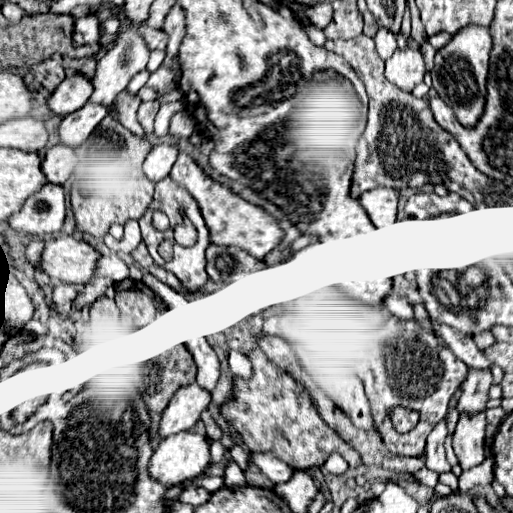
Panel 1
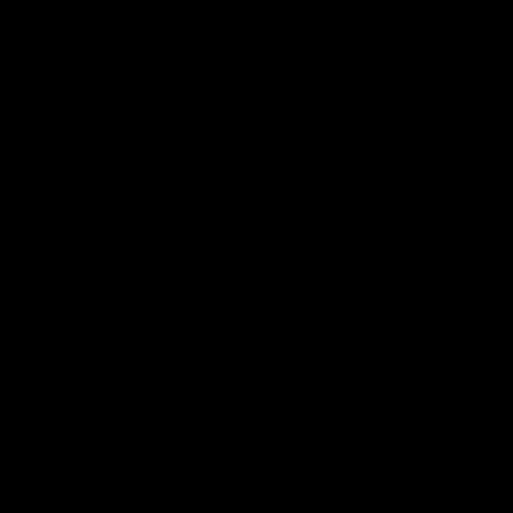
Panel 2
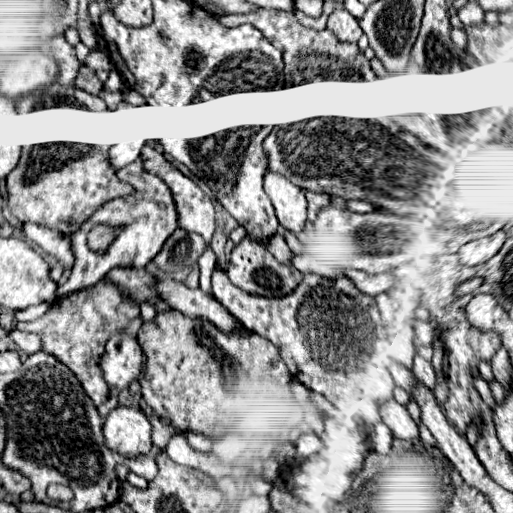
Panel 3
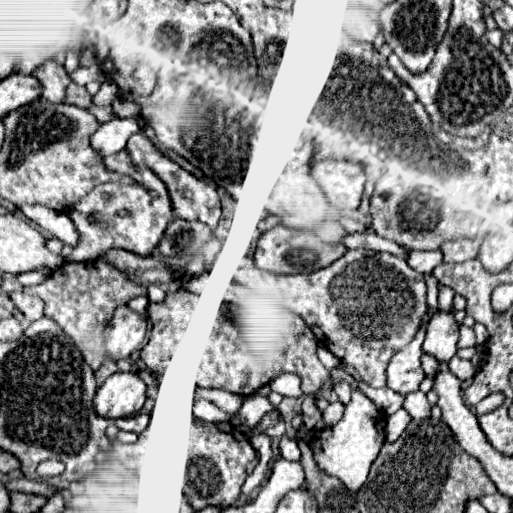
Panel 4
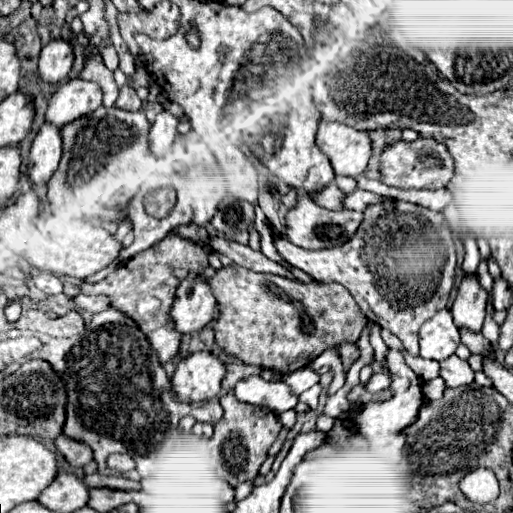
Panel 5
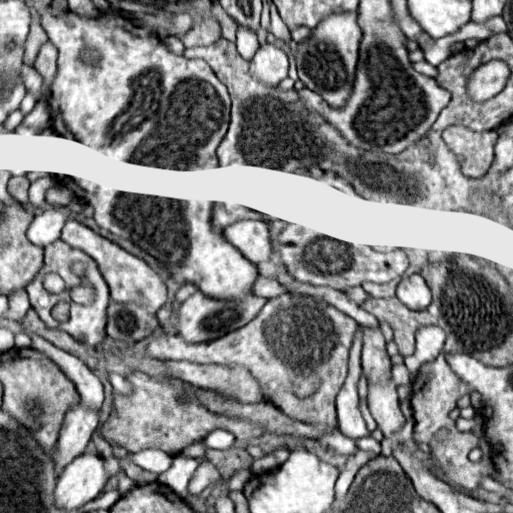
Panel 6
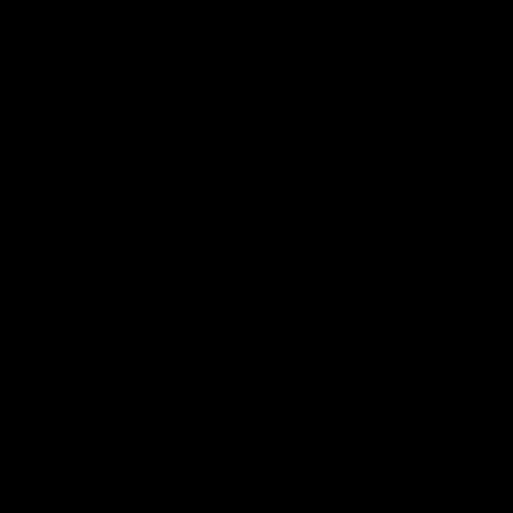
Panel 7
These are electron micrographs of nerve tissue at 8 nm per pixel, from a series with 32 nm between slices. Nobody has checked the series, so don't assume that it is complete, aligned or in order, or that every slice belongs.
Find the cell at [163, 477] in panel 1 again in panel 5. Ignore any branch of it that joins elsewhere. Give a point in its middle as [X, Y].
[199, 377]

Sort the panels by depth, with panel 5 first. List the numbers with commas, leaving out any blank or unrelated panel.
5, 3, 4, 6, 1

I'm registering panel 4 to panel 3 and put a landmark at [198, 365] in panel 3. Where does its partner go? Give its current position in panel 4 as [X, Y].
[224, 338]

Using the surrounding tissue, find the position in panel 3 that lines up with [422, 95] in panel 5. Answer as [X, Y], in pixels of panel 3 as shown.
[401, 169]

